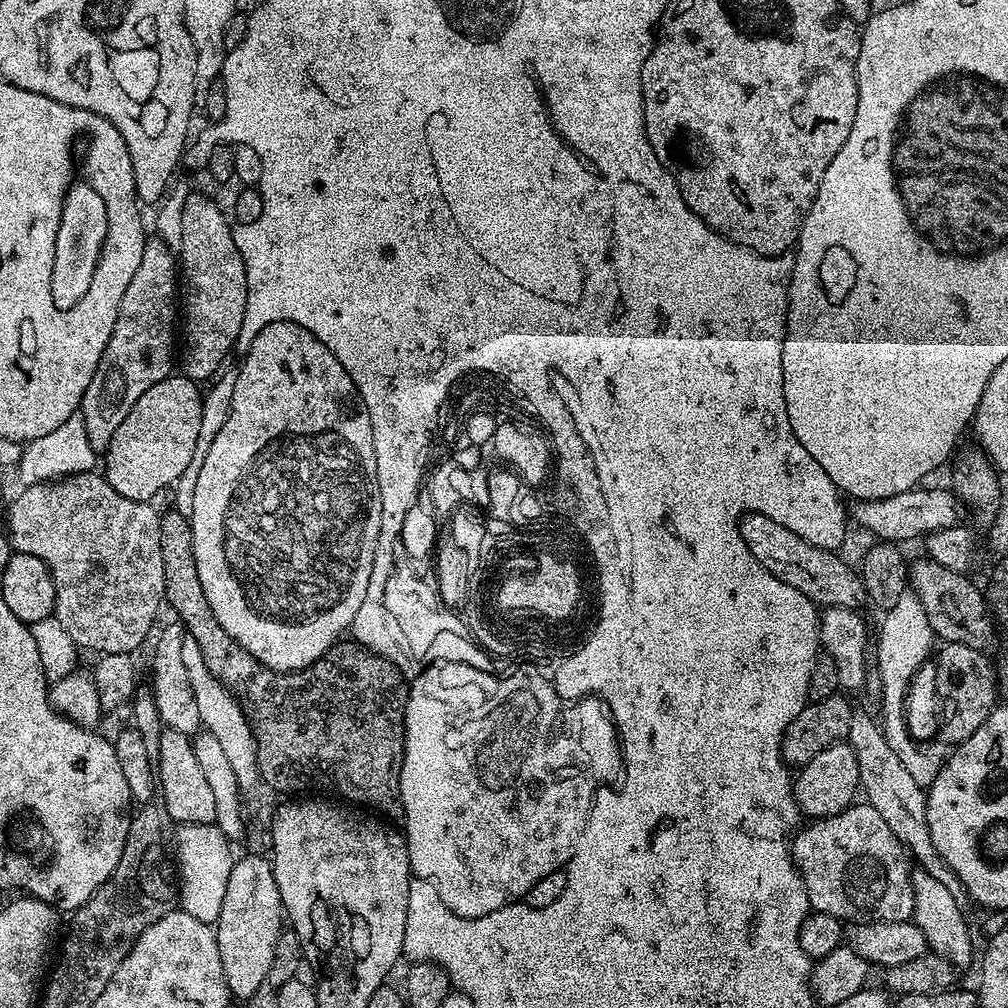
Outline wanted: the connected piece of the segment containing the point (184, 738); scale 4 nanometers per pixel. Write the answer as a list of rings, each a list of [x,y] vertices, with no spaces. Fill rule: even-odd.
[[[165,728],[158,738],[158,758],[154,761],[154,771],[158,777],[158,796],[164,801],[170,818],[177,825],[211,824],[214,814],[214,794],[210,791],[210,782],[206,782],[194,758],[193,737],[182,734],[173,728]]]

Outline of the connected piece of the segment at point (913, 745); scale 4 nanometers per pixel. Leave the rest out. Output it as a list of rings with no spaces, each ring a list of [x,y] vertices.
[[[906,590],[892,608],[883,613],[884,621],[880,624],[880,642],[875,643],[874,656],[880,659],[880,684],[882,688],[881,702],[884,703],[884,720],[882,731],[886,742],[898,754],[898,758],[907,763],[910,774],[921,786],[934,782],[942,763],[942,756],[936,752],[923,752],[921,745],[912,739],[907,728],[905,716],[905,701],[908,698],[908,688],[917,670],[930,660],[933,655],[934,637],[932,627],[926,618],[926,610],[922,610],[922,602],[915,592]]]

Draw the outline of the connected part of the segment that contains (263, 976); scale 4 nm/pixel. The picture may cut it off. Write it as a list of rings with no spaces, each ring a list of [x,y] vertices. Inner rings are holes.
[[[258,854],[239,857],[232,865],[222,910],[214,926],[223,973],[226,974],[229,993],[235,999],[246,1000],[267,983],[283,926],[283,904],[271,861]]]

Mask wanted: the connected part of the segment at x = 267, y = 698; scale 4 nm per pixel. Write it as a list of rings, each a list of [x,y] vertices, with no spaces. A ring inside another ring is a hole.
[[[175,510],[165,511],[160,517],[160,537],[167,607],[176,611],[175,619],[183,624],[185,633],[198,642],[198,650],[202,650],[202,658],[206,658],[210,674],[214,674],[218,682],[229,688],[243,704],[256,736],[261,781],[265,785],[268,783],[276,792],[288,792],[284,794],[312,794],[312,784],[316,784],[316,794],[332,788],[334,797],[353,806],[371,810],[384,818],[403,817],[404,803],[396,793],[396,772],[402,772],[404,761],[404,715],[409,685],[402,678],[400,669],[361,644],[338,642],[309,668],[298,672],[276,672],[258,662],[250,650],[243,648],[237,640],[230,638],[230,634],[226,634],[226,630],[222,630],[222,626],[218,626],[218,618],[214,618],[214,610],[210,610],[210,602],[206,602],[202,582],[198,582],[191,519]]]

